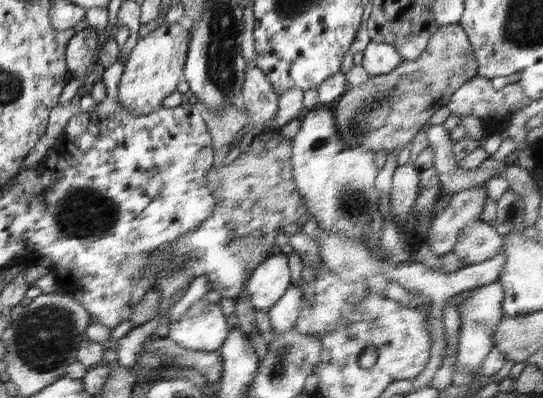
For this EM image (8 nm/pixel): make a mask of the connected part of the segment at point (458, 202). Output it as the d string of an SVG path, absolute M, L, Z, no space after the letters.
M484 185L453 194L447 208L437 213L431 222L425 239L430 250L438 257L453 251L463 227L481 216L487 197Z

